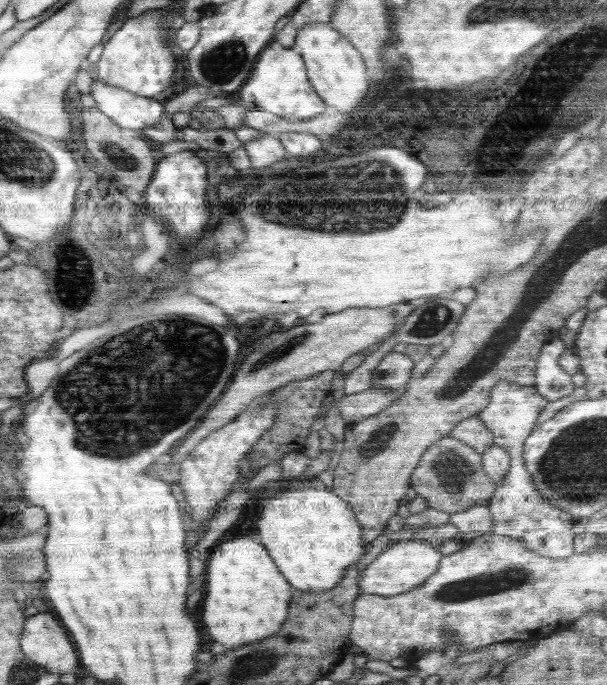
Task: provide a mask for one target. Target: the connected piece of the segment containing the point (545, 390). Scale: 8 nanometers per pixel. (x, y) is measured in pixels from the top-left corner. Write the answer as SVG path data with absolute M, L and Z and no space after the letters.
M555 338L541 348L535 370L536 382L534 387L549 401L564 398L576 388L570 384L571 376L557 365L558 358L566 350L562 338Z

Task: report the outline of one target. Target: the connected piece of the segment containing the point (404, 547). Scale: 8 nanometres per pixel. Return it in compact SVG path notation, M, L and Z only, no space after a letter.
M424 540L390 542L377 558L362 570L358 577L359 592L368 595L394 596L423 585L436 572L443 554Z

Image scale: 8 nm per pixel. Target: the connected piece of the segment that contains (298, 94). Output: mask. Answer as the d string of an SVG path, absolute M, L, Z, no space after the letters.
M275 41L270 42L260 53L252 72L238 89L238 94L239 104L248 110L258 108L293 120L312 118L326 110L325 102L309 81L305 62L298 50L295 47L284 48Z

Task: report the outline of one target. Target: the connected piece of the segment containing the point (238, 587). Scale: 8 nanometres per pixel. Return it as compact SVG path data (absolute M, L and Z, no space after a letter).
M226 536L210 551L206 562L206 579L204 583L204 610L202 622L208 628L208 634L217 647L223 650L238 650L242 646L252 646L262 639L272 638L280 632L284 622L288 620L288 605L294 588L286 577L278 570L276 563L270 558L266 547L252 536Z

